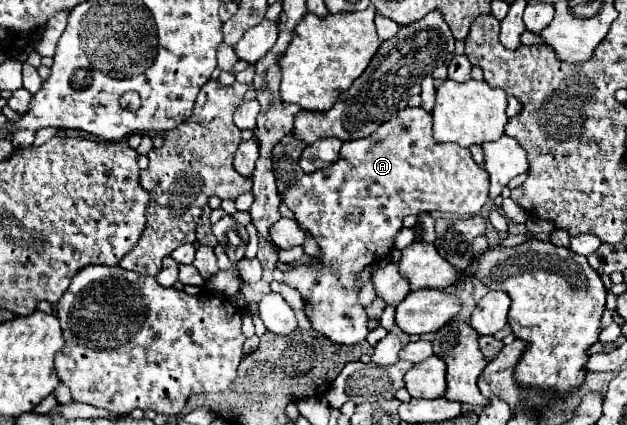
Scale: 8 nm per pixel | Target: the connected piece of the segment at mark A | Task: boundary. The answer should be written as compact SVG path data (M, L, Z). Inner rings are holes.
M404 108L400 110L400 114L396 114L394 118L390 118L388 122L384 122L374 134L366 136L366 138L360 138L360 140L346 140L342 144L342 150L340 150L340 158L330 164L328 168L322 168L322 170L316 170L316 172L310 172L310 174L304 174L300 180L296 180L294 186L290 186L288 190L284 190L280 196L282 196L282 202L294 212L294 218L300 222L300 226L304 226L304 230L308 230L312 234L312 238L316 238L316 244L320 246L322 254L320 254L320 262L322 266L296 266L294 270L288 270L284 272L284 282L290 284L292 288L296 288L308 302L308 318L312 320L312 326L314 330L318 332L326 332L328 336L328 326L348 326L344 334L348 334L346 338L352 338L354 334L358 336L356 340L366 340L366 336L369 334L368 318L366 318L366 312L364 308L356 302L356 294L358 294L358 288L356 288L356 276L360 274L360 270L364 270L366 266L370 264L376 264L380 260L384 260L384 256L388 256L392 252L392 246L394 246L394 234L402 228L402 218L408 216L408 214L416 214L416 212L434 212L434 210L440 210L440 212L456 212L456 214L476 214L488 200L488 188L490 188L490 180L488 180L488 172L478 166L470 154L468 148L462 148L462 146L456 146L456 144L444 144L444 142L436 142L432 138L432 116L424 110L424 108Z

